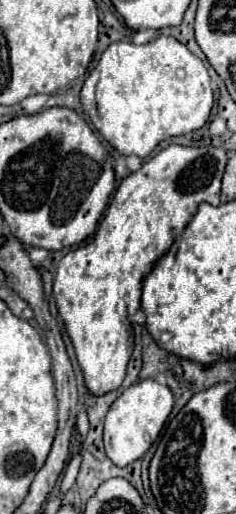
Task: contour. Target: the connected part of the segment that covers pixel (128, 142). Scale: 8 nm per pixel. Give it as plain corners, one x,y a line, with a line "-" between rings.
161,35
145,45
127,41
111,43
101,55
97,67
87,75
81,89
81,105
95,129
123,155
147,157
161,141
201,129
213,107
213,91
209,73
199,57
195,57
175,37

